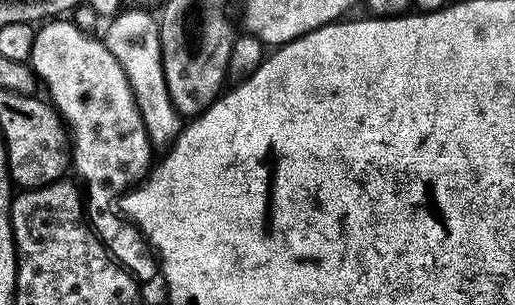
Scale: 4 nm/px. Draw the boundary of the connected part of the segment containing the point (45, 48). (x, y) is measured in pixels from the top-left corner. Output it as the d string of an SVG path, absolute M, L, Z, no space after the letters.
M66 19L47 20L41 26L43 29L39 28L35 32L28 65L33 76L42 80L49 104L57 110L68 130L68 141L72 146L72 169L73 172L74 169L78 172L77 180L84 190L84 216L90 228L111 258L131 277L143 283L159 272L158 262L150 246L146 244L146 238L126 220L116 206L122 194L150 171L152 142L141 111L138 110L132 87L128 83L128 75L124 73L124 67L120 65L116 55L112 55L112 51L106 46L105 40L101 36L93 37L92 34L85 33L80 26L73 25L70 21L62 20Z

